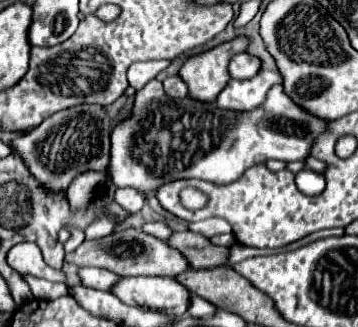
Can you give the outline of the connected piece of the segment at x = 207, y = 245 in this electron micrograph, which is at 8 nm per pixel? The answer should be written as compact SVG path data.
M175 232L167 244L171 248L177 248L187 260L189 268L215 268L223 266L227 262L227 248L211 244L205 236L199 236L195 232Z

